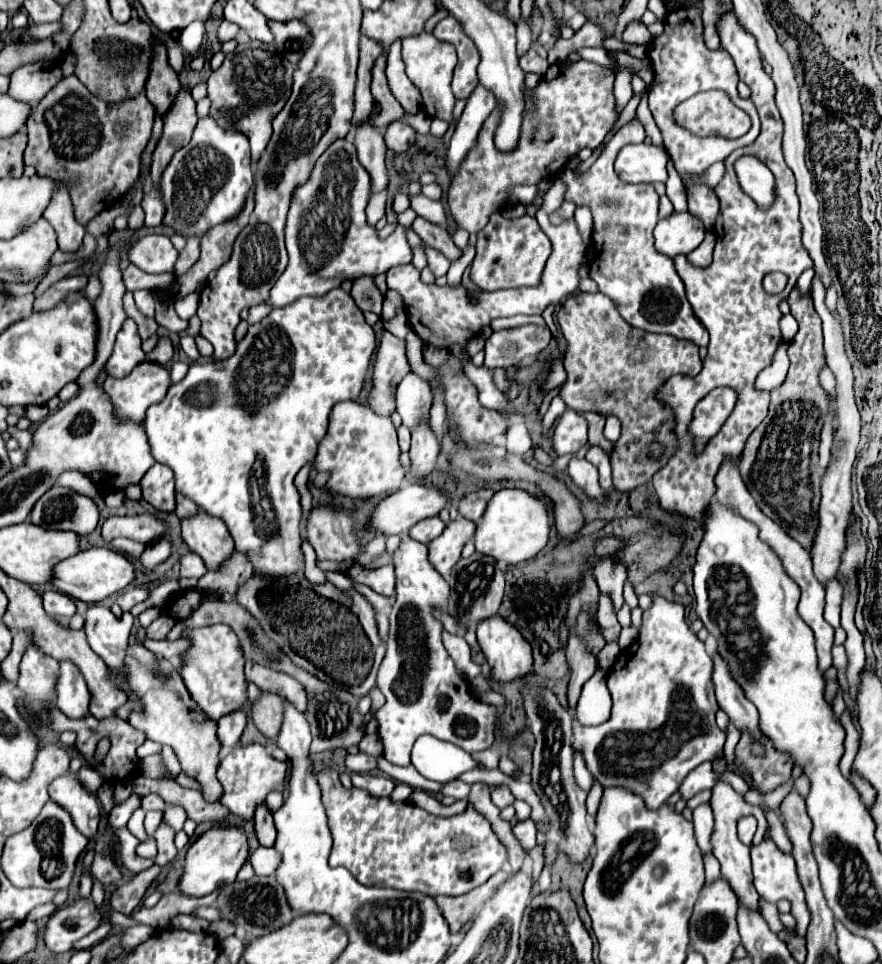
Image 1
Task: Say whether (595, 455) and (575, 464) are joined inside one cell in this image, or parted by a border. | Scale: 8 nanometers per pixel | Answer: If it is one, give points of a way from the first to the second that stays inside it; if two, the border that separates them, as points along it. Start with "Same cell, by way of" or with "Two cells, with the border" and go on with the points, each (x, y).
Two cells, with the border (586, 458), (587, 461), (590, 461), (598, 469), (599, 483), (601, 489), (604, 489), (606, 492)

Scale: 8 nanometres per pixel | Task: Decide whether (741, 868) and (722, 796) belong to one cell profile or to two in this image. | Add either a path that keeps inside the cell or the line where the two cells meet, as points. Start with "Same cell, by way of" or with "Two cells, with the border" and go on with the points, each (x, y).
Same cell, by way of (739, 856)

